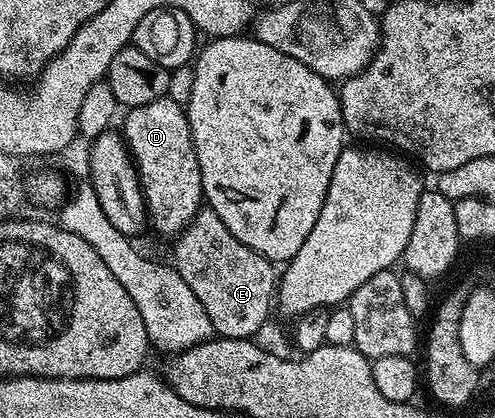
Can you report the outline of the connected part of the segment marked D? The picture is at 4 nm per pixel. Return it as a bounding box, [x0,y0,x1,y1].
[121,97,205,236]

